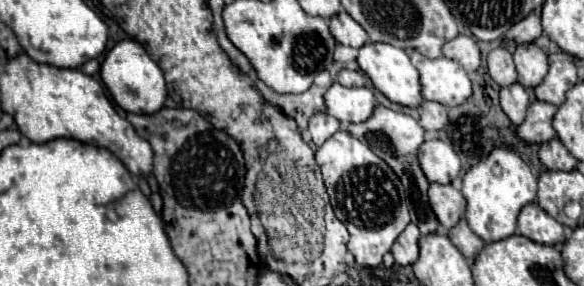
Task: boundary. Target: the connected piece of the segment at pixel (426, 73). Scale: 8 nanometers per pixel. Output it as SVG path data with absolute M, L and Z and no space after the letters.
M417 50L411 52L411 62L419 70L421 94L425 100L435 100L447 106L463 104L471 96L471 80L461 64L449 58L427 58Z

